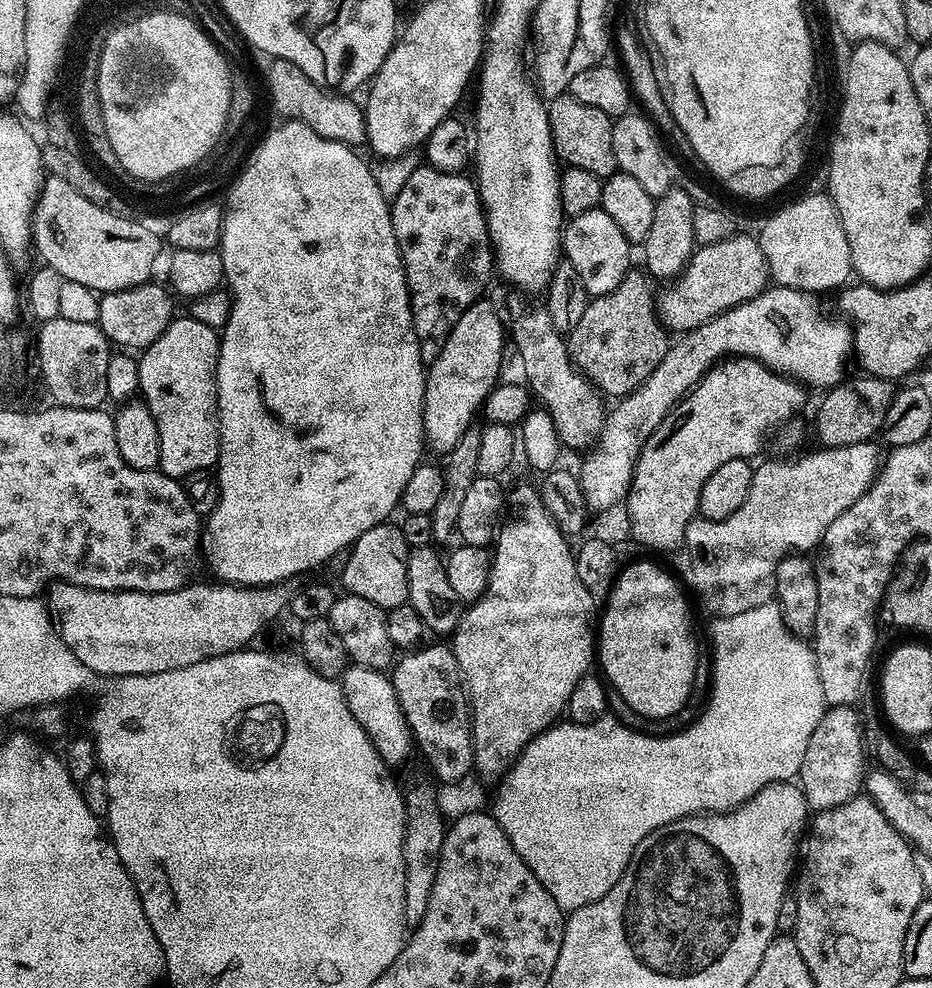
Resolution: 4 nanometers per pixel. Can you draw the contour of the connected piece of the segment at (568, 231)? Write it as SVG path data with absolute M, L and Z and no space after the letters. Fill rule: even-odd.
M601 208L586 210L586 214L571 217L562 229L562 256L574 270L578 270L578 278L582 278L582 286L588 291L589 297L610 294L618 282L630 270L628 264L632 260L633 245L618 230L614 218L603 212Z

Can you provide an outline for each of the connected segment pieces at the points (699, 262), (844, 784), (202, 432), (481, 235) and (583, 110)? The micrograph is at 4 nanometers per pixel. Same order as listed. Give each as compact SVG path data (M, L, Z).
M734 234L722 242L699 245L688 263L669 283L673 284L661 296L659 293L654 305L660 323L669 333L693 332L718 314L746 303L769 287L768 267L760 250L759 239L755 235L740 235Z
M852 706L829 707L818 722L814 734L810 734L810 746L806 746L806 758L798 777L809 809L823 810L840 806L857 796L865 783L866 745L862 716L856 710Z
M190 314L177 315L166 326L166 330L149 348L139 353L139 395L147 404L150 414L155 416L160 447L159 471L167 476L187 478L196 472L207 473L215 469L220 456L220 430L222 421L216 417L218 397L216 395L216 363L220 357L220 338L217 329L205 326Z
M419 166L390 201L394 238L398 242L404 277L408 283L414 334L426 362L438 358L454 322L458 322L464 311L487 293L484 291L494 277L494 253L492 241L488 238L488 224L484 221L484 207L480 205L480 193L475 183L466 177L458 172Z
M567 94L551 97L547 106L550 134L557 157L569 168L590 170L590 174L601 178L613 176L618 170L614 158L613 117L594 106L586 106L586 102L578 102L578 98Z

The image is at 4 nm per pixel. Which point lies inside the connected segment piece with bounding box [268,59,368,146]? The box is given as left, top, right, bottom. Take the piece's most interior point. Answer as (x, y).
(334, 116)

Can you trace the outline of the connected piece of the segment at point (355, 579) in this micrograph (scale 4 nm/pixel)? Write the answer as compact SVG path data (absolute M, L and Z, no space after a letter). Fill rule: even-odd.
M385 522L366 530L352 544L344 564L344 589L350 596L366 598L374 606L383 608L402 608L408 604L408 583L406 582L406 562L408 561L408 543L402 538L395 523Z

